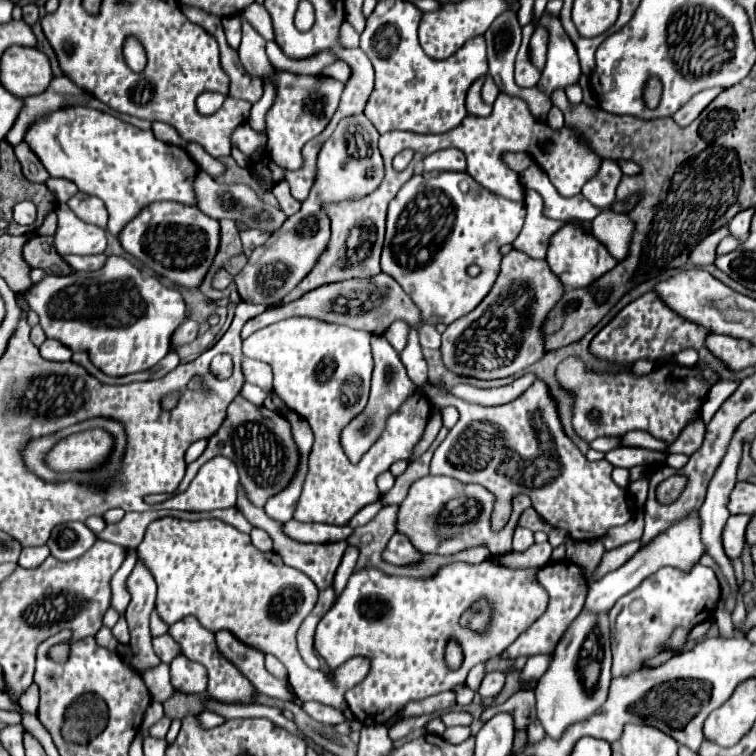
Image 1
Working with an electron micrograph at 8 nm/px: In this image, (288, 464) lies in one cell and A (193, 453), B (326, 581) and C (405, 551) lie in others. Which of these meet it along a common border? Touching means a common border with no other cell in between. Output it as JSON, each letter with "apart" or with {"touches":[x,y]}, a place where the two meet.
{"A":{"touches":[200,454]},"B":{"touches":[249,497]},"C":"apart"}

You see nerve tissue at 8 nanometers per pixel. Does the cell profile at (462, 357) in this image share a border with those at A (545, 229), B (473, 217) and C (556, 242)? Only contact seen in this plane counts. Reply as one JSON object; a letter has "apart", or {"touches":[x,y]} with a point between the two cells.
{"A":{"touches":[528,254]},"B":{"touches":[484,296]},"C":{"touches":[555,274]}}

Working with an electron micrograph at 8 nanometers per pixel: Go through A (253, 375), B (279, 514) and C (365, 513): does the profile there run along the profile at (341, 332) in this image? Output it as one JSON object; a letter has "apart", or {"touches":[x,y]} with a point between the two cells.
{"A":{"touches":[266,363]},"B":{"touches":[298,498]},"C":{"touches":[362,507]}}

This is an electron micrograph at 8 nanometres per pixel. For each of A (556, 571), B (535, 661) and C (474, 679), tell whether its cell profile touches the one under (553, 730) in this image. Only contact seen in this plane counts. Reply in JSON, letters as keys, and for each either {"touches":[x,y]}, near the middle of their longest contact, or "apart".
{"A":{"touches":[566,630]},"B":{"touches":[546,670]},"C":"apart"}

